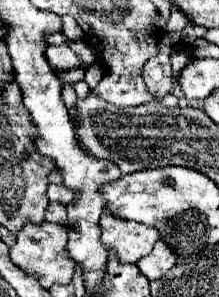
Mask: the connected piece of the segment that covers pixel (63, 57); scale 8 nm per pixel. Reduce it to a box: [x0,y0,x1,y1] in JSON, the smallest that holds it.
[45,44,87,70]

